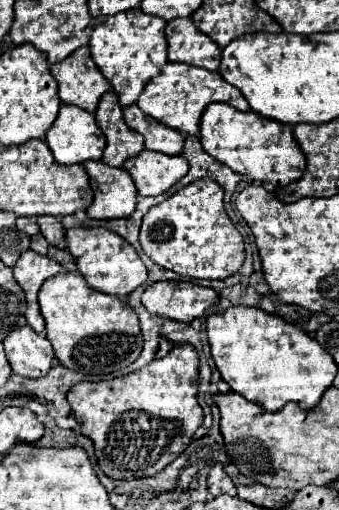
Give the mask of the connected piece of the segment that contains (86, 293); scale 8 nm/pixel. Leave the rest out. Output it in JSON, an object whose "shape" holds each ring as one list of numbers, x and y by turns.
{"shape":[[79,271,59,273,43,283,39,291,47,339,53,345,57,361,63,367,75,369,83,375,107,375,111,371,123,369,131,365,143,349,137,313,121,303,103,305,101,297,111,295,91,289]]}

